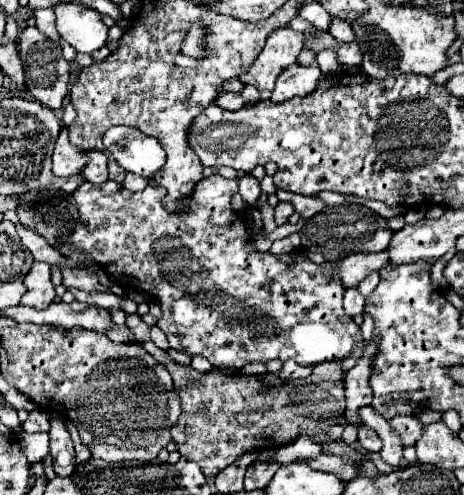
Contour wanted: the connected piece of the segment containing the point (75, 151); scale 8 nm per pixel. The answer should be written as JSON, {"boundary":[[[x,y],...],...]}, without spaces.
{"boundary":[[[64,127],[62,133],[58,135],[54,155],[52,155],[52,171],[58,177],[70,177],[80,173],[86,167],[86,153],[78,147],[74,147],[68,139],[68,129]]]}

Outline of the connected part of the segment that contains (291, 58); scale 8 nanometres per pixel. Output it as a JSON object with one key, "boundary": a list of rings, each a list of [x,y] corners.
{"boundary":[[[290,27],[276,29],[266,39],[266,45],[252,67],[238,79],[244,85],[254,85],[256,89],[274,89],[274,81],[286,67],[296,63],[298,53],[304,49],[304,35]]]}

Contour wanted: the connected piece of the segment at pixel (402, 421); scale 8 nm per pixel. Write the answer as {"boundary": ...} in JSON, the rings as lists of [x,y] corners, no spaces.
{"boundary":[[[402,415],[394,417],[390,421],[390,425],[392,425],[392,429],[396,429],[402,435],[404,445],[414,445],[424,429],[424,425],[420,423],[418,417],[402,417]]]}

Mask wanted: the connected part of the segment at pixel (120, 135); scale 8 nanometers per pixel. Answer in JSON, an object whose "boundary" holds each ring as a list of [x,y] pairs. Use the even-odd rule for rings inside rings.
{"boundary":[[[112,127],[104,135],[104,145],[116,161],[142,177],[150,177],[156,169],[164,165],[164,149],[156,137],[148,137],[132,127]]]}

